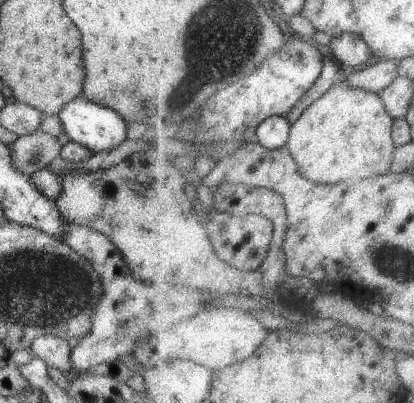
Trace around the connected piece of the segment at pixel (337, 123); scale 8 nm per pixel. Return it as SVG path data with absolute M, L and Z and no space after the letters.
M339 81L292 125L288 146L301 171L319 183L375 179L389 175L394 164L395 116L381 93Z

